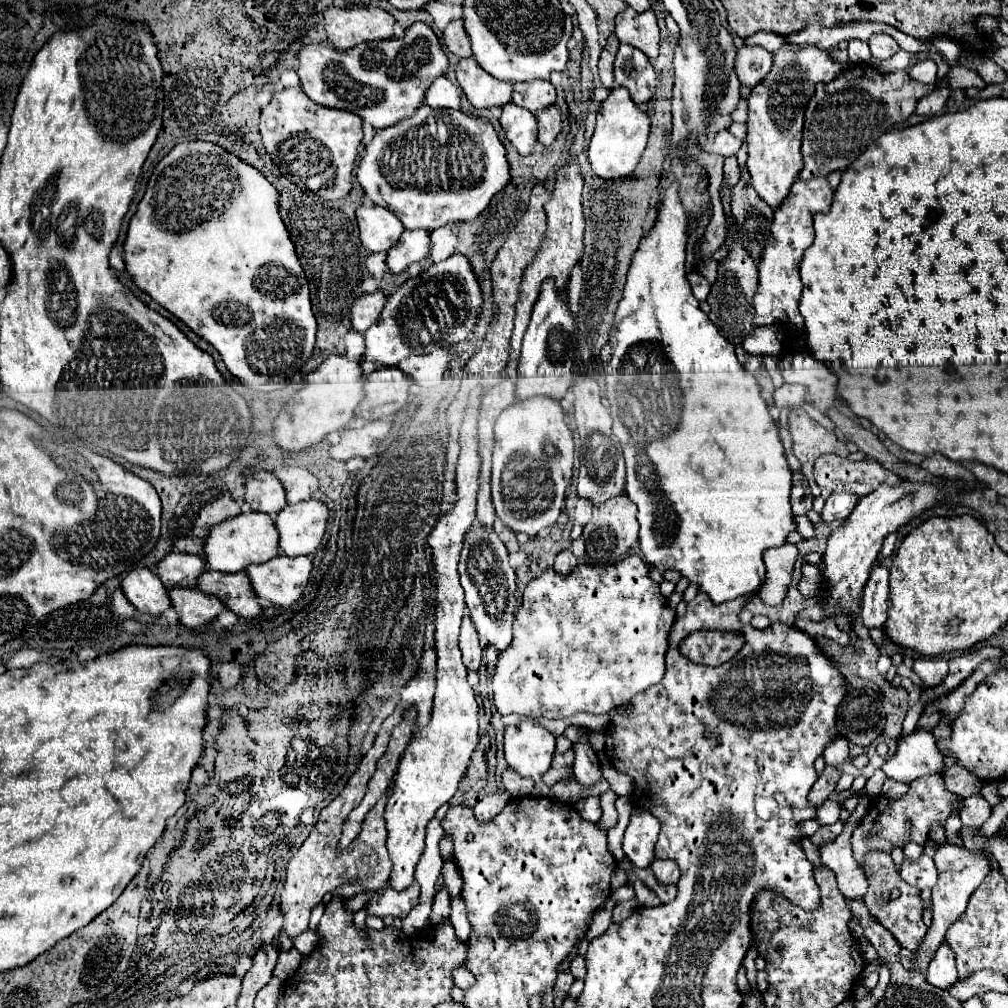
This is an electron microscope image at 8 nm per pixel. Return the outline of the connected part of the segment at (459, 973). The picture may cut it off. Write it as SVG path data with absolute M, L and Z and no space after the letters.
M458 967L458 969L454 971L454 983L456 983L456 987L460 987L462 991L466 991L466 989L470 989L470 987L476 983L476 979L474 979L474 975L472 975L466 967Z

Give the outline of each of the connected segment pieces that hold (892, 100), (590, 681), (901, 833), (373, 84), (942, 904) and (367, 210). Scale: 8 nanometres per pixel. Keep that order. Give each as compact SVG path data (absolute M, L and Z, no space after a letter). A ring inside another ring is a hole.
M852 63L830 83L818 83L804 115L804 169L800 179L812 179L836 169L844 171L866 147L876 143L890 125L908 119L916 103L936 89L936 85L912 81L906 71L882 73L868 63Z
M630 555L624 557L620 563L608 565L608 567L594 567L594 565L578 565L574 567L574 571L564 577L558 575L556 571L546 571L544 575L540 575L538 579L532 579L526 589L524 589L524 599L522 599L522 607L516 613L514 619L514 639L510 643L510 647L498 655L498 663L496 663L496 673L494 673L494 705L498 707L498 711L502 715L510 715L510 713L518 713L524 717L546 717L546 719L564 719L576 713L608 713L610 709L616 709L622 703L628 703L636 693L646 691L650 685L660 683L660 679L664 677L664 653L666 653L666 637L668 631L674 625L674 609L668 607L666 597L660 595L660 587L658 583L650 581L648 577L648 567L644 565L644 561L638 555Z
M942 775L918 777L912 783L908 783L908 793L902 799L890 799L890 797L880 795L870 803L868 815L860 821L860 825L854 829L854 835L850 839L852 855L858 861L858 865L864 867L864 859L870 853L878 853L878 851L892 853L894 849L904 847L904 843L908 843L908 841L914 841L914 843L924 847L928 843L928 839L930 839L930 827L934 823L946 825L946 819L954 811L952 805L962 807L962 803L964 803L964 797L948 791L946 785L944 785ZM906 821L912 823L910 833L908 833L908 829L904 825Z
M412 23L404 37L370 41L346 51L328 45L308 45L298 53L298 77L304 93L318 105L346 109L362 117L374 129L396 125L424 103L424 95L434 79L448 73L450 61L426 23Z
M942 843L936 849L934 863L938 867L940 879L938 879L936 887L932 889L932 925L928 927L928 933L924 935L920 947L912 953L912 959L910 959L910 963L912 963L910 971L916 971L916 973L920 973L920 971L926 973L928 963L930 963L932 955L936 953L936 949L940 947L940 943L944 941L948 927L964 913L970 895L978 889L978 885L984 881L984 877L992 871L992 853L988 849L976 849L974 853L968 853L968 849Z
M362 205L356 211L356 221L360 227L360 239L372 253L388 251L404 233L400 219L390 209L380 205Z

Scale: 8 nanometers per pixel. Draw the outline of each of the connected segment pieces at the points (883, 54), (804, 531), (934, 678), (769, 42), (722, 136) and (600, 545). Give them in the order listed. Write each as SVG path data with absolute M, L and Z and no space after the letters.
M872 35L872 39L868 39L872 57L876 59L890 59L896 51L898 51L898 43L890 37L890 35Z
M800 515L800 517L794 517L796 519L796 523L798 523L798 533L804 537L804 539L810 539L810 537L814 537L814 523L804 515Z
M916 659L912 671L920 677L920 681L928 687L934 687L944 681L948 675L948 661L944 659Z
M760 31L760 33L756 33L756 35L752 35L752 37L748 37L748 39L744 39L744 43L746 45L760 45L760 47L764 47L766 51L770 51L770 53L776 53L784 43L786 43L786 39L784 37L780 37L780 35L776 35L776 33L768 33L768 31Z
M720 131L714 139L714 143L706 141L706 135L700 135L700 145L704 147L704 151L708 153L720 153L724 157L732 157L740 151L742 141L738 137L734 137L730 131Z
M616 497L616 499L610 499L610 501L594 507L592 519L584 527L584 533L582 535L586 539L586 553L590 557L590 563L594 563L594 565L606 565L610 561L616 561L618 557L628 555L630 547L638 539L636 507L628 501L628 497Z

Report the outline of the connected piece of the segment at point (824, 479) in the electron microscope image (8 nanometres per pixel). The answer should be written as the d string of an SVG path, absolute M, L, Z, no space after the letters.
M832 453L820 455L814 463L814 479L820 489L828 491L852 491L856 497L864 497L878 485L896 485L902 479L890 469L882 467L874 459L850 461Z

